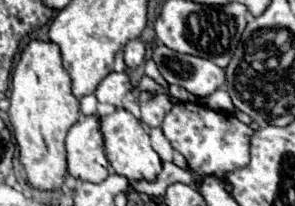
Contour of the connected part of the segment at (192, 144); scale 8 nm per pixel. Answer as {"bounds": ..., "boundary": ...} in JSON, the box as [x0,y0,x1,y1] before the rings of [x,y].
{"bounds":[162,102,254,176],"boundary":[[[196,102],[174,104],[162,122],[162,132],[170,140],[172,148],[186,158],[188,168],[192,168],[198,174],[214,174],[214,176],[222,176],[248,164],[250,138],[254,134],[254,130],[242,124],[234,114],[214,112]]]}

